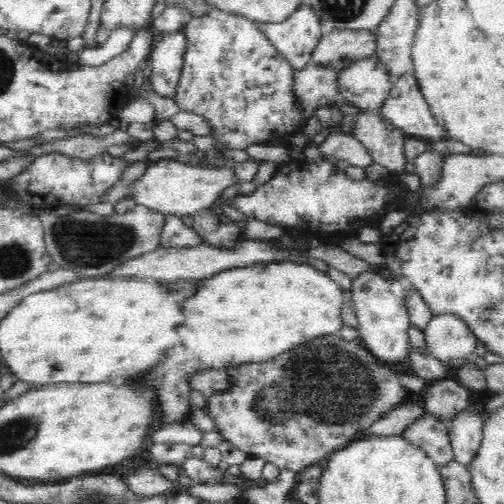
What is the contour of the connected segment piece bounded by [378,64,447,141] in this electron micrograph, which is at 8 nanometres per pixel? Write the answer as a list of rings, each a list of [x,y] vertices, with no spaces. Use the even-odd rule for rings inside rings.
[[[413,64],[406,74],[395,80],[378,112],[407,137],[426,136],[440,141],[447,134],[445,128],[437,123],[429,111],[414,76]]]

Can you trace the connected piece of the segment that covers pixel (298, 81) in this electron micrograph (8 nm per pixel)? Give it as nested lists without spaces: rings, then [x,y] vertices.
[[[309,63],[292,73],[291,93],[295,109],[311,124],[320,107],[339,103],[337,74],[331,68],[320,68]]]

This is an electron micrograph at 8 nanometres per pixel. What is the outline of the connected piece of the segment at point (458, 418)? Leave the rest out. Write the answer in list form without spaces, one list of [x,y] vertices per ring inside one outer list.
[[[458,412],[451,419],[450,444],[455,460],[469,466],[474,462],[483,438],[483,415]]]

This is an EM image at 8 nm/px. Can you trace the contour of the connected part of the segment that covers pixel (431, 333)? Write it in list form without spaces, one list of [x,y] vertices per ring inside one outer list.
[[[453,314],[434,315],[422,328],[427,352],[450,367],[450,362],[472,358],[477,340]]]

